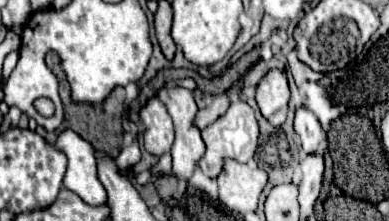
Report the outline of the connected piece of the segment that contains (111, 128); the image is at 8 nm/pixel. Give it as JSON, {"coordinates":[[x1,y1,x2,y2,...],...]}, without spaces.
{"coordinates":[[57,69,55,71,59,77,59,95,65,103,65,121,61,123,61,127,57,129,57,133,71,129,75,131,79,137,83,137,85,141,91,141,93,147,101,153,107,153,109,157,117,157,121,147,123,147,123,125,121,125,121,117,123,117,123,101,125,101,125,89,117,87,103,103,99,105,91,105,91,103,71,103,69,101,69,83,65,79,65,75]]}

